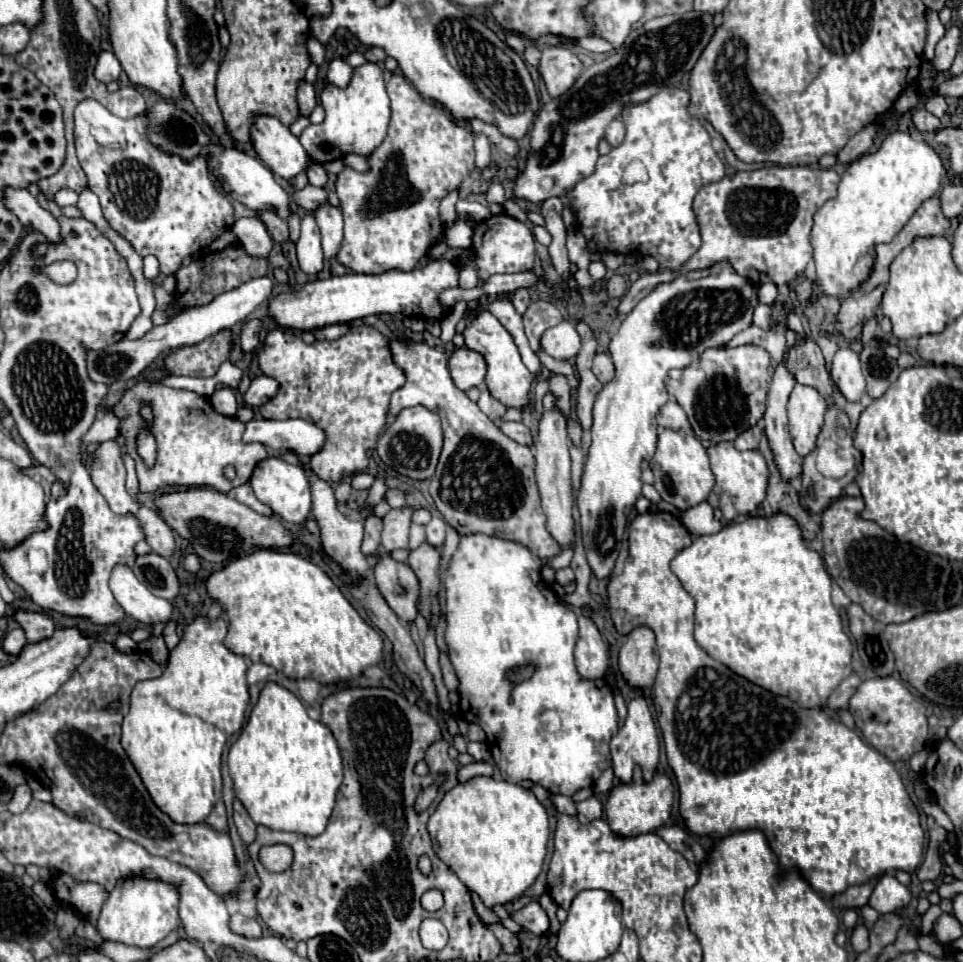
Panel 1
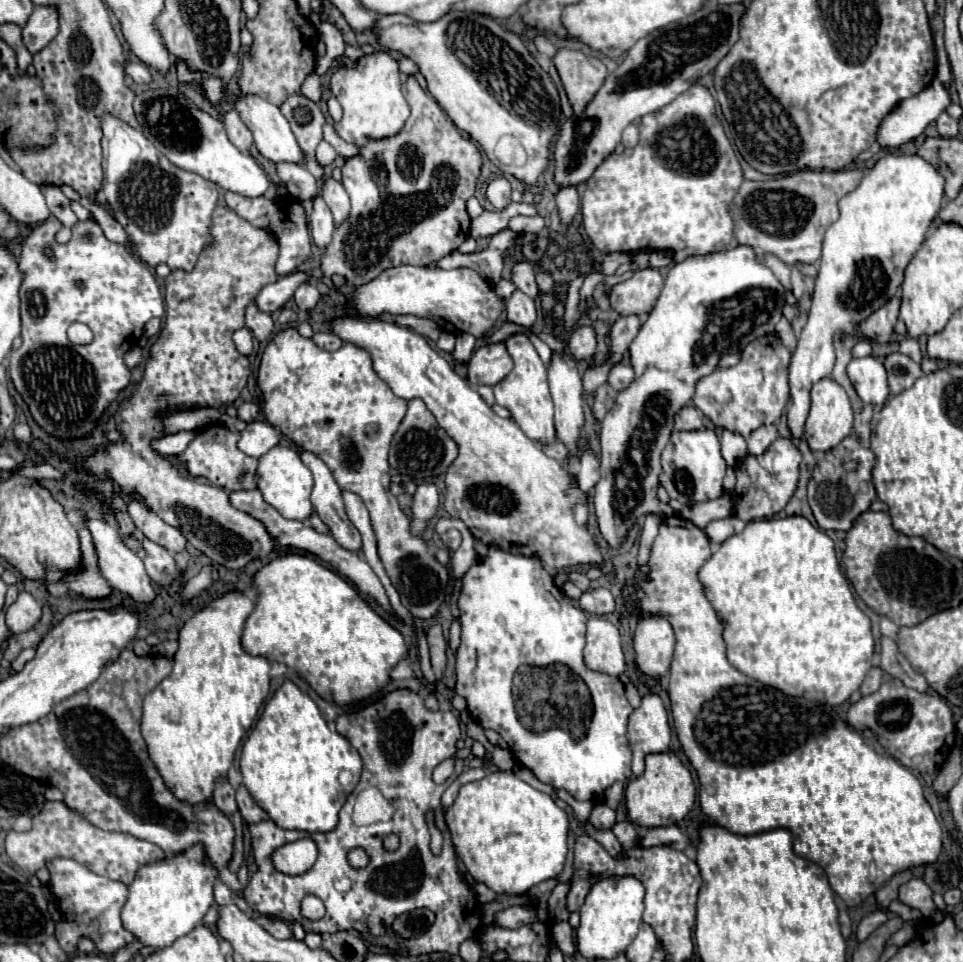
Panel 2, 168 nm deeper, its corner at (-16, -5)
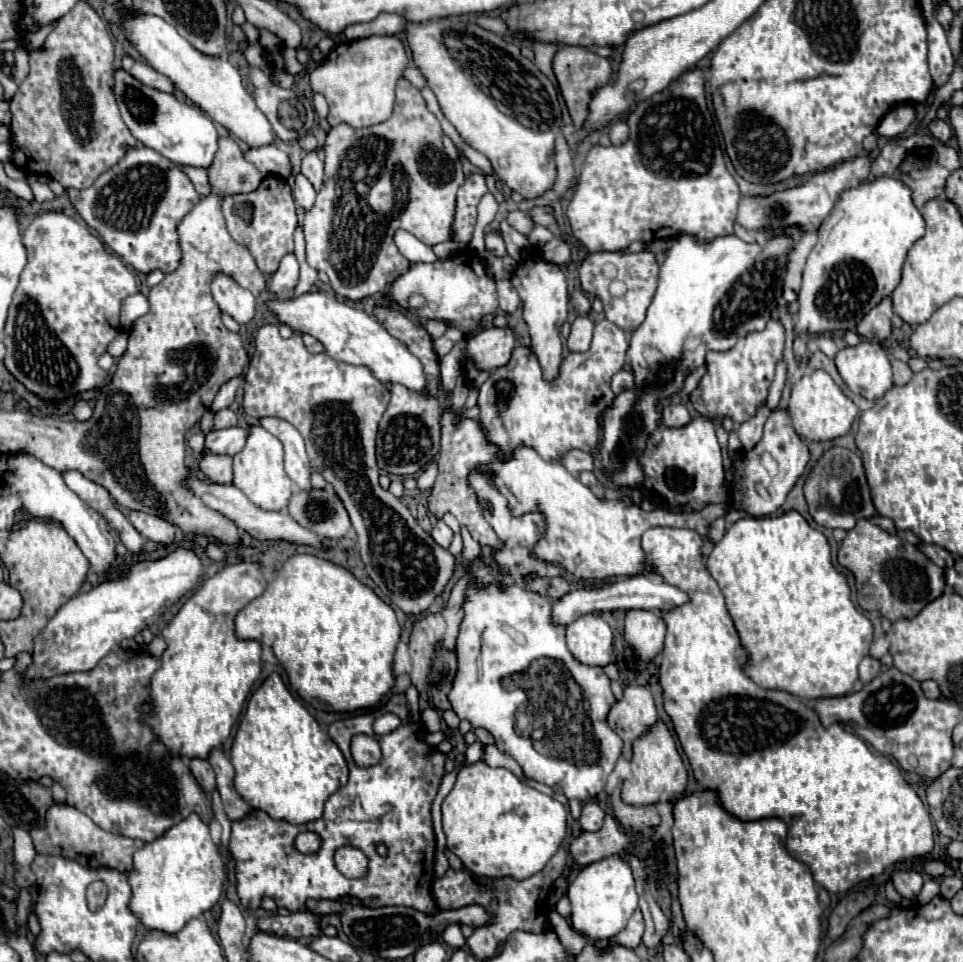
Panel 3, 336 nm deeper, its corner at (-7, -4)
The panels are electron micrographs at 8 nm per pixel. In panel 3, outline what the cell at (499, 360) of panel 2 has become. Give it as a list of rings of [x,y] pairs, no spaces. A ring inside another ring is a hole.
[[[491,327],[467,339],[467,355],[483,371],[503,367],[513,353],[517,337],[511,327]]]

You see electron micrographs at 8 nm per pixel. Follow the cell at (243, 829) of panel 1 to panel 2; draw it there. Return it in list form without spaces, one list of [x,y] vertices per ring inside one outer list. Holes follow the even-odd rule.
[[[240,786],[236,790],[236,802],[238,802],[238,810],[240,810],[240,814],[242,814],[242,818],[244,818],[244,822],[248,826],[258,824],[258,822],[262,822],[262,820],[268,818],[268,814],[252,800],[250,792],[244,786]]]

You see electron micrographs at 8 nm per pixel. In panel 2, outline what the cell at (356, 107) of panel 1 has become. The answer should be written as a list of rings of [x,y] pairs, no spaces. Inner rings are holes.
[[[376,52],[372,56],[360,58],[358,68],[354,70],[350,68],[336,70],[330,88],[344,108],[342,120],[334,124],[336,134],[342,140],[358,146],[368,144],[368,140],[382,140],[388,136],[396,136],[396,132],[404,128],[410,116],[410,106],[404,100],[400,86],[402,84],[400,84],[398,62],[386,52]]]

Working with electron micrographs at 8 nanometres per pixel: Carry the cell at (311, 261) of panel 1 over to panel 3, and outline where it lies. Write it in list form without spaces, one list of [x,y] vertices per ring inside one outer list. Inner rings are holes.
[[[303,173],[295,175],[295,187],[293,187],[293,197],[297,201],[297,205],[301,205],[303,209],[311,209],[315,203],[315,189],[311,187],[309,179]]]

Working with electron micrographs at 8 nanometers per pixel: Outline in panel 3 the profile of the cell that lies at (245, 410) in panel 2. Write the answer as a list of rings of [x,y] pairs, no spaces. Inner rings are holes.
[[[221,409],[213,417],[213,429],[227,429],[237,425],[237,415],[231,409]]]

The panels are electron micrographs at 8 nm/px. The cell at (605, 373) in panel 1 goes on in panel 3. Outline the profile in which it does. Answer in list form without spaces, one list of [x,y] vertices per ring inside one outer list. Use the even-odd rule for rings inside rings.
[[[619,371],[611,379],[611,389],[613,389],[615,395],[619,395],[625,389],[631,389],[633,385],[635,385],[635,379],[633,379],[633,373],[631,371]]]

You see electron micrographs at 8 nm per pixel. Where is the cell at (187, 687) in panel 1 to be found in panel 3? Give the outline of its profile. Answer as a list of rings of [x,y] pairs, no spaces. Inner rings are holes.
[[[259,563],[227,565],[209,577],[161,631],[167,649],[161,669],[151,679],[153,705],[145,707],[145,721],[171,753],[207,757],[229,737],[261,673],[261,643],[239,639],[233,621],[265,587],[267,579]]]

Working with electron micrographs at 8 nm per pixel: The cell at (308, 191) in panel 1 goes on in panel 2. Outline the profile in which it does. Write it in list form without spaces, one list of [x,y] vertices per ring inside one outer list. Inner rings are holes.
[[[276,164],[276,172],[280,176],[280,180],[284,182],[284,186],[288,188],[288,192],[300,200],[300,202],[312,202],[318,192],[320,192],[320,184],[316,182],[316,178],[300,164]]]

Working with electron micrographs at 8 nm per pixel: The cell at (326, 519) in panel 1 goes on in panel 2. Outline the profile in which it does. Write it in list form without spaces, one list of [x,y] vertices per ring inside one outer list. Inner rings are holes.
[[[302,452],[300,458],[310,468],[316,482],[316,488],[312,494],[312,504],[314,504],[316,514],[324,520],[324,524],[328,524],[334,540],[342,548],[356,554],[362,552],[362,536],[356,530],[356,526],[348,520],[344,500],[342,500],[342,490],[336,484],[332,472],[312,452]]]

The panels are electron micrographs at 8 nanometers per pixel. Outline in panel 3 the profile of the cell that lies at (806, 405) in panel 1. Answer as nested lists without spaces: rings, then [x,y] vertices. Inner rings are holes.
[[[823,369],[813,371],[811,375],[803,377],[793,385],[787,411],[793,419],[795,431],[809,441],[831,441],[847,435],[859,413],[857,405],[841,391],[841,387]]]

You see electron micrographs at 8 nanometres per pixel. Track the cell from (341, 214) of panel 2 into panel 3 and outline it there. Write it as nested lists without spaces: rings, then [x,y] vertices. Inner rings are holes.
[[[315,151],[307,153],[301,161],[301,173],[313,183],[313,187],[319,191],[323,187],[323,161],[317,157]]]

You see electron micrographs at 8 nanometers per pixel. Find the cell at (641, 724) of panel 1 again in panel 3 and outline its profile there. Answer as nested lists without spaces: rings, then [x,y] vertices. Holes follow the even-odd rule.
[[[627,685],[623,699],[611,705],[607,725],[623,739],[623,757],[631,759],[633,741],[657,721],[657,709],[649,689],[641,685]]]

